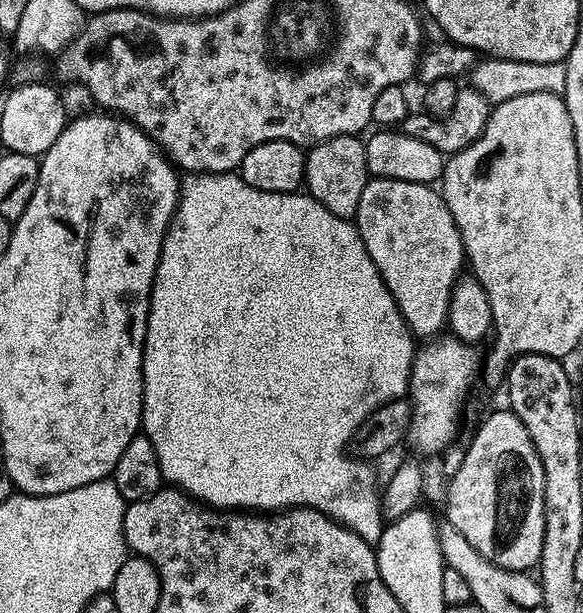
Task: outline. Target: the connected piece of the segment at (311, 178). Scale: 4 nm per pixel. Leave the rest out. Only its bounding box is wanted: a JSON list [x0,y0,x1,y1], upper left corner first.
[304,135,369,220]

